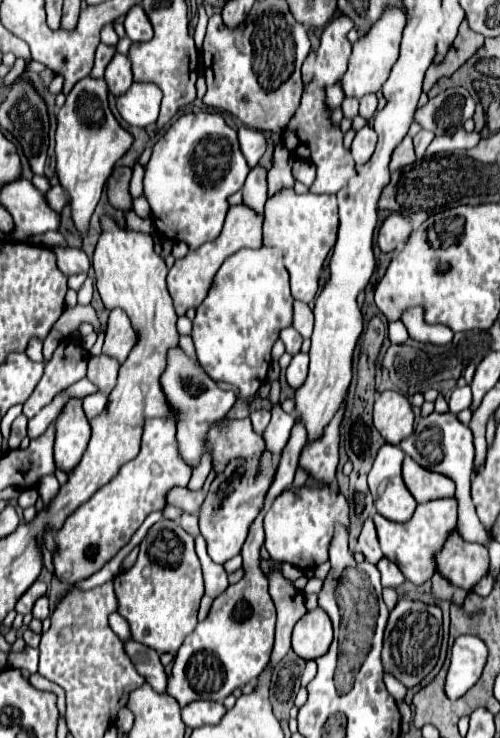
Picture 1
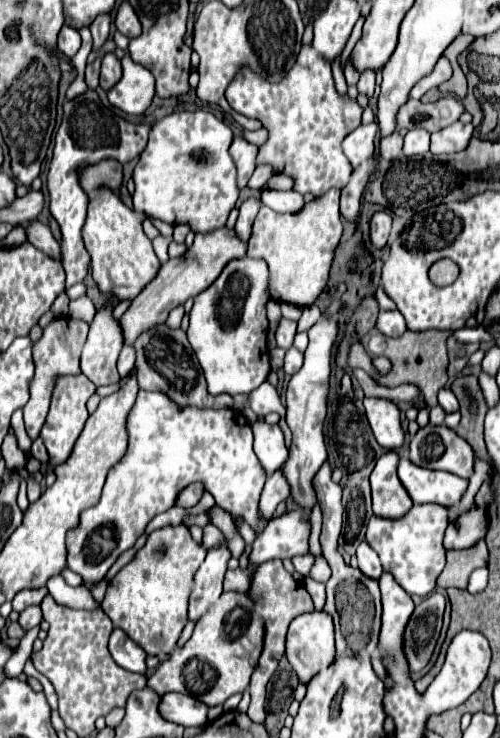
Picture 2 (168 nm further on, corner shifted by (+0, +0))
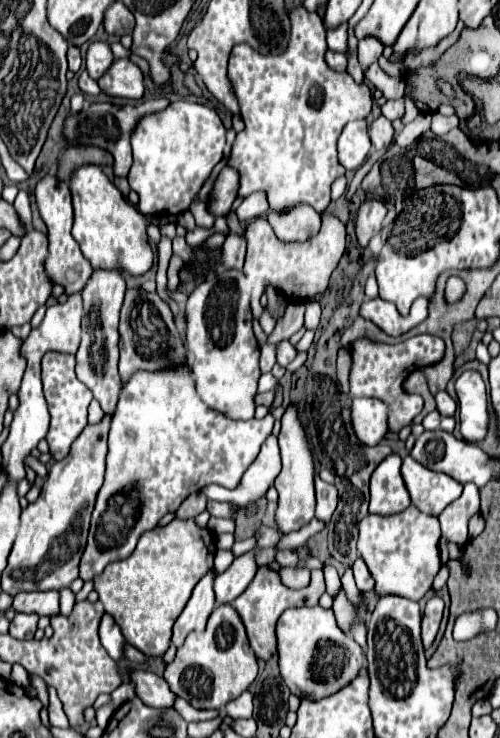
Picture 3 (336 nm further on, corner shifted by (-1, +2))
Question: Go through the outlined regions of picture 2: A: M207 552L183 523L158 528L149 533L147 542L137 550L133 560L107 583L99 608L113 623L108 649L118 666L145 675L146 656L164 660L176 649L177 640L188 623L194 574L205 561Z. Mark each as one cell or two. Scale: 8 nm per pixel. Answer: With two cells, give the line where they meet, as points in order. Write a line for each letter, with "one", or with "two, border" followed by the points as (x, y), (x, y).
A: two, border (114, 627), (122, 629), (147, 655)

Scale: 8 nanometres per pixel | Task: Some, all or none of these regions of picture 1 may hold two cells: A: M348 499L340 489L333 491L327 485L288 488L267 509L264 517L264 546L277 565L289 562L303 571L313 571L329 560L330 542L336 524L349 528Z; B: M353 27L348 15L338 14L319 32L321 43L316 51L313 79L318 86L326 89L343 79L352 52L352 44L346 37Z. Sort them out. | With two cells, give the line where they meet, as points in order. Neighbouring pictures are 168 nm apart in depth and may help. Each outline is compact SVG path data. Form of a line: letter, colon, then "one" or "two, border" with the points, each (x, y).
A: one
B: one

